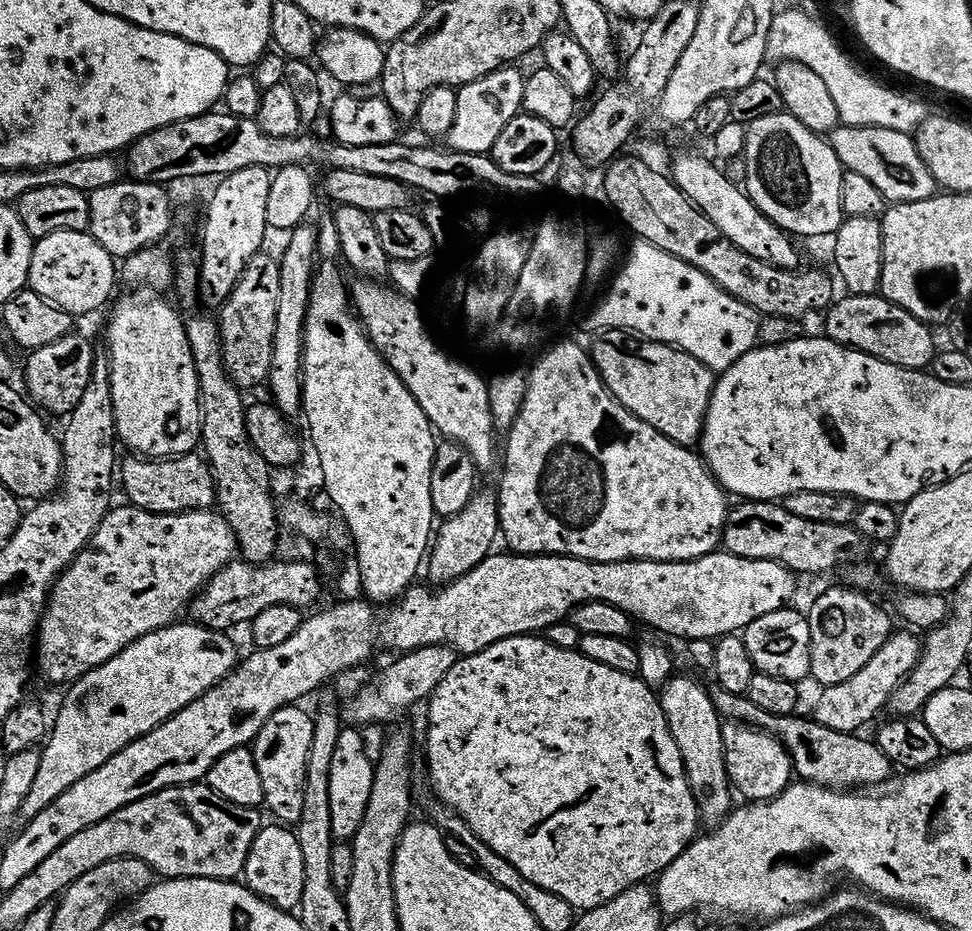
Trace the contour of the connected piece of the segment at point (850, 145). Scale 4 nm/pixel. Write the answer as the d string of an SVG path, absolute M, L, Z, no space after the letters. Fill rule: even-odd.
M837 126L830 134L830 143L832 149L840 148L838 152L844 152L844 159L840 163L848 160L844 166L848 172L858 173L862 178L874 182L874 186L878 186L882 190L888 190L888 187L895 182L896 176L904 184L912 183L912 185L904 188L898 184L894 190L898 194L903 192L905 201L916 203L922 200L930 200L937 195L938 185L922 161L914 160L914 152L908 150L910 148L910 144L908 144L909 136L910 134L884 128Z

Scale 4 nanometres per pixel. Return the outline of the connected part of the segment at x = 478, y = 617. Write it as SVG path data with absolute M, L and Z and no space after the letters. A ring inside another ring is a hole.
M497 554L489 555L487 560L484 560L478 565L473 572L469 572L467 576L461 576L458 580L453 580L441 592L431 592L428 588L420 588L421 586L413 586L395 601L387 609L388 621L384 624L384 632L388 635L388 640L397 648L396 652L400 654L407 654L416 652L420 648L426 646L438 646L439 644L446 644L449 648L455 648L461 657L473 656L479 652L485 652L490 646L494 646L499 640L507 640L513 636L521 634L536 634L541 630L547 630L552 625L567 621L571 617L574 609L585 603L594 600L600 600L604 604L613 604L616 608L621 608L623 612L627 612L629 616L640 620L644 624L649 624L652 628L657 628L660 632L665 632L668 636L681 636L684 642L691 642L693 640L710 640L717 642L725 636L735 636L743 633L744 629L748 627L750 622L754 622L762 614L774 614L778 610L789 607L793 602L792 599L796 596L796 580L798 580L797 573L786 565L780 563L778 560L745 560L736 554L713 554L705 556L703 560L695 562L685 562L683 564L655 564L652 560L622 560L619 562L589 562L586 560L578 560L575 558L565 558L562 556L526 556L523 554L507 554L508 556L496 556Z

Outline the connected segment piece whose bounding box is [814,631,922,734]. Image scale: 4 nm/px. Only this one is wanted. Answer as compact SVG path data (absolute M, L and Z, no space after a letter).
M911 631L889 635L873 651L868 664L861 672L849 678L844 684L835 684L832 688L823 689L819 694L820 701L816 704L815 723L829 728L835 732L856 734L864 728L884 707L889 707L890 701L895 697L900 685L908 678L908 674L914 671L916 663L920 661L922 651L921 641L911 636Z

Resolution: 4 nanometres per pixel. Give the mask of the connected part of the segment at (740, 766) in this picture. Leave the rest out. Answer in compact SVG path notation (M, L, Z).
M743 722L723 725L724 761L728 767L728 778L735 791L740 791L748 802L772 800L783 794L794 780L792 755L788 753L783 740L771 731L759 732L758 729L759 727Z

